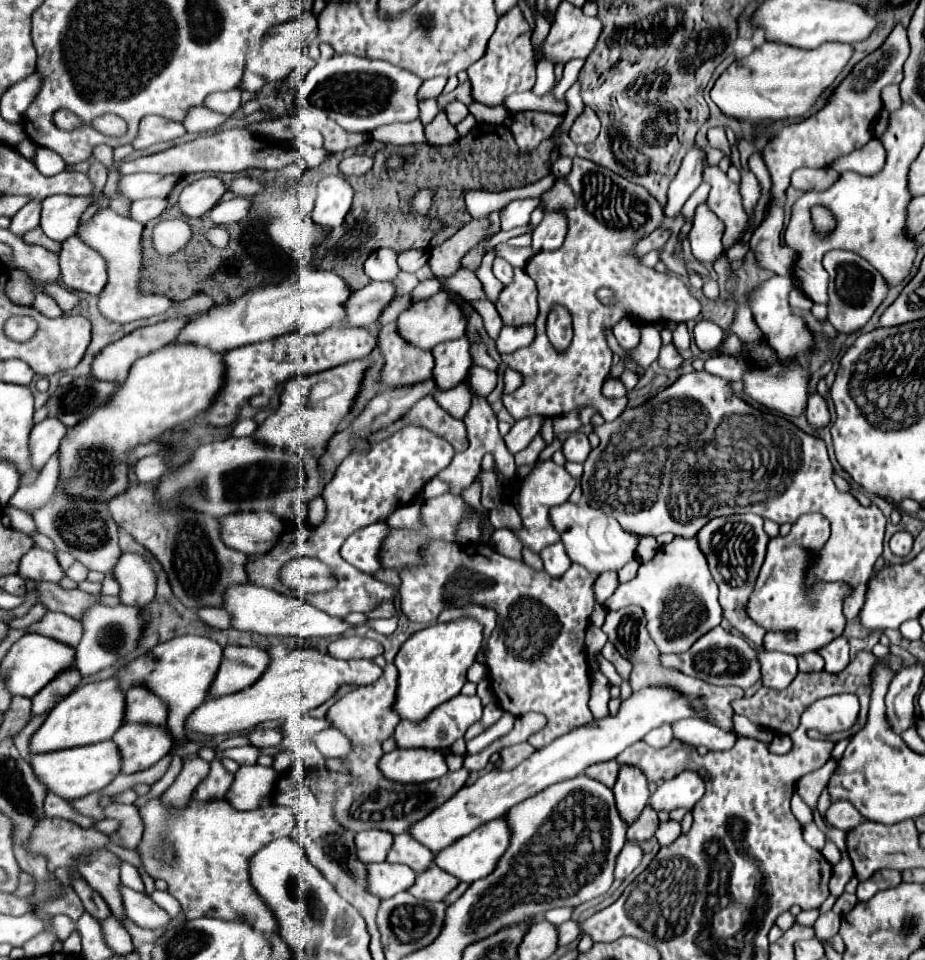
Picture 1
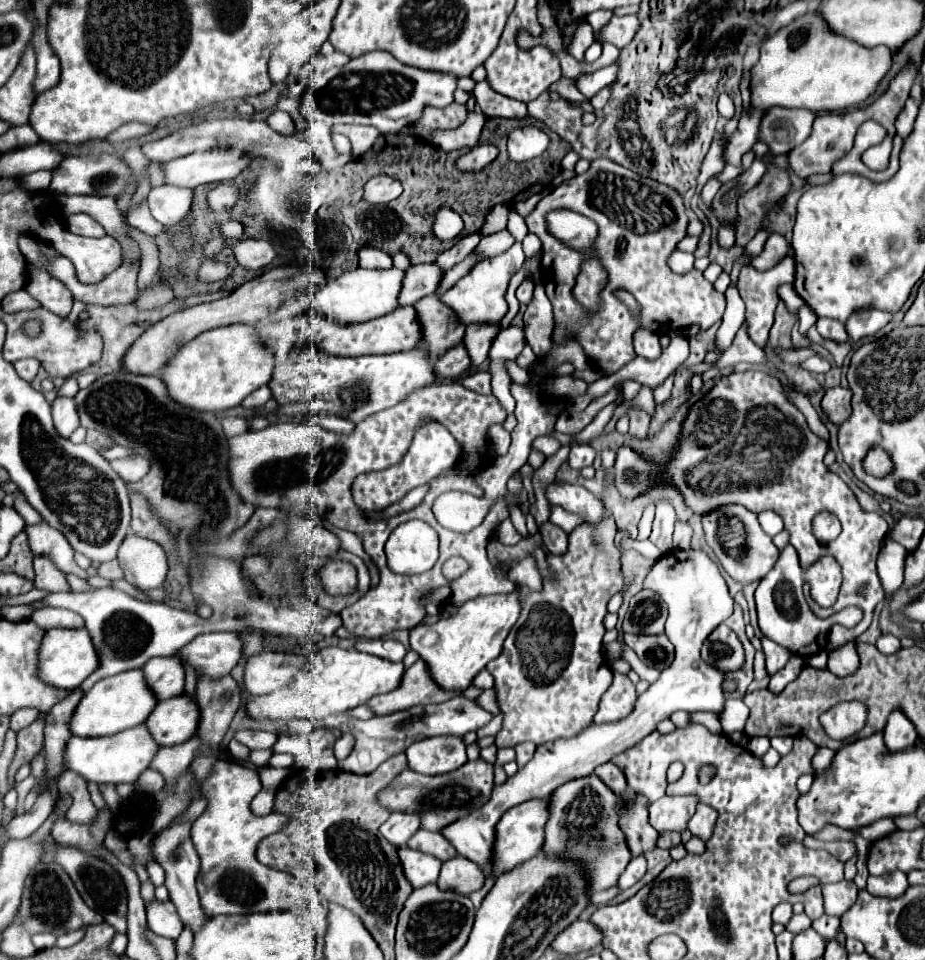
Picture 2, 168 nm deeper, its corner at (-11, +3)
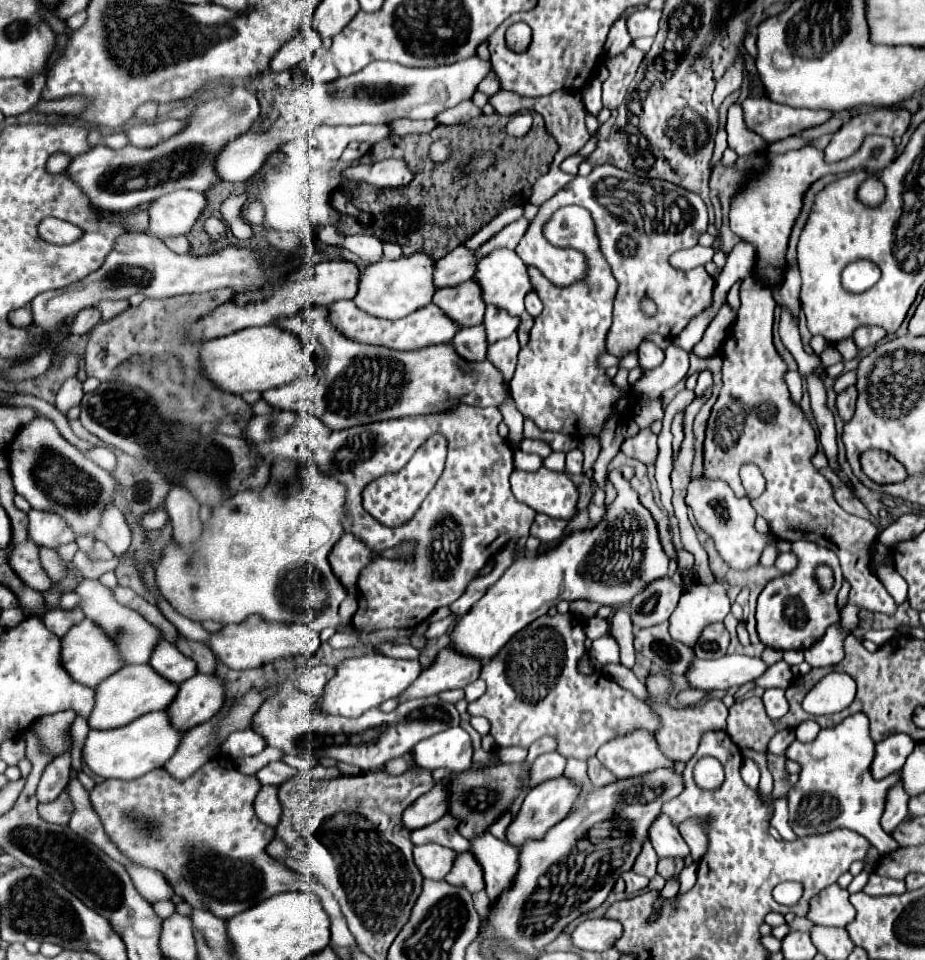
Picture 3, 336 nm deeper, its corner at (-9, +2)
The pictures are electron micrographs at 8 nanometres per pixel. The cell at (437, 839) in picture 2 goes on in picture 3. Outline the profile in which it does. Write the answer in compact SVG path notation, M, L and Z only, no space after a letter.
M443 815L433 825L427 825L423 829L413 831L411 833L411 841L413 841L413 845L437 843L437 845L453 849L455 853L465 853L471 847L469 841L455 831L455 819L451 815Z

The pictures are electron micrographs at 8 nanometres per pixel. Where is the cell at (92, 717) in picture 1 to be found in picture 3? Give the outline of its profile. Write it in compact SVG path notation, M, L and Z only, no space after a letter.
M127 665L121 667L117 673L107 677L95 687L95 707L89 715L89 727L91 729L117 729L123 725L129 725L137 717L153 711L161 711L167 707L173 697L177 695L177 685L171 685L169 681L163 681L149 665Z

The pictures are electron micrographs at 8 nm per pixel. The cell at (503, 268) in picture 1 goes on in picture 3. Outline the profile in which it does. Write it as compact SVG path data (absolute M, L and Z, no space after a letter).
M531 291L531 293L525 295L525 309L527 309L527 313L529 313L531 317L537 317L537 315L541 313L543 305L541 305L541 301L539 301L539 297L537 297L535 291Z

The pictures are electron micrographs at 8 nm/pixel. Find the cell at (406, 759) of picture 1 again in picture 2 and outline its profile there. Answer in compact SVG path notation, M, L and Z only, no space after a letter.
M433 736L407 748L409 768L419 774L447 774L467 762L463 736Z

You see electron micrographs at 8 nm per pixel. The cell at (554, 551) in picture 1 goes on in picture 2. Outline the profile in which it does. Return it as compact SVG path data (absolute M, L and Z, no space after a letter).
M545 522L539 526L539 534L543 538L543 544L545 548L551 552L551 554L565 554L567 552L567 534L557 528L553 522Z

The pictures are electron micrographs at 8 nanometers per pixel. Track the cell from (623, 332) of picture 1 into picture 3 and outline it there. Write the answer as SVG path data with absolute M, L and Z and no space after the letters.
M643 341L637 349L637 355L639 355L639 365L643 369L653 369L663 361L663 351L653 341Z

